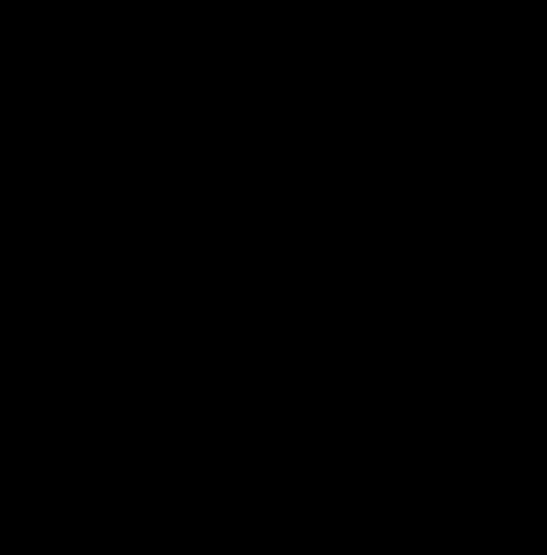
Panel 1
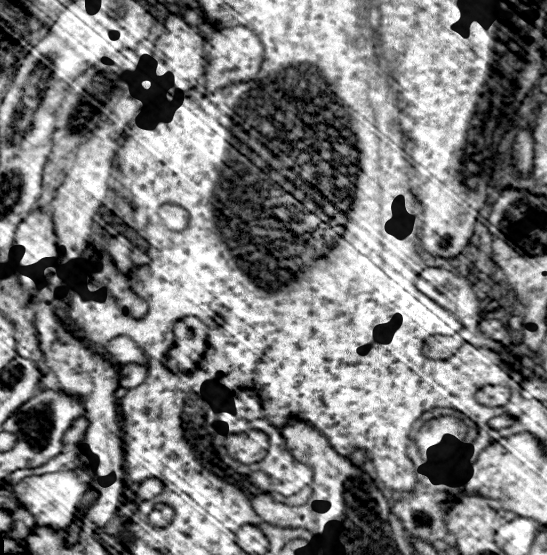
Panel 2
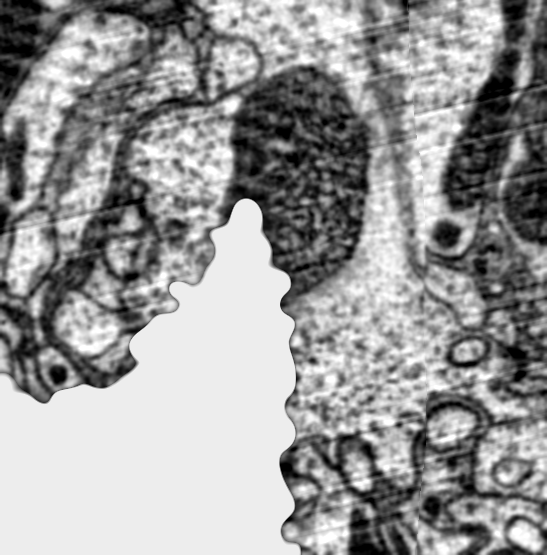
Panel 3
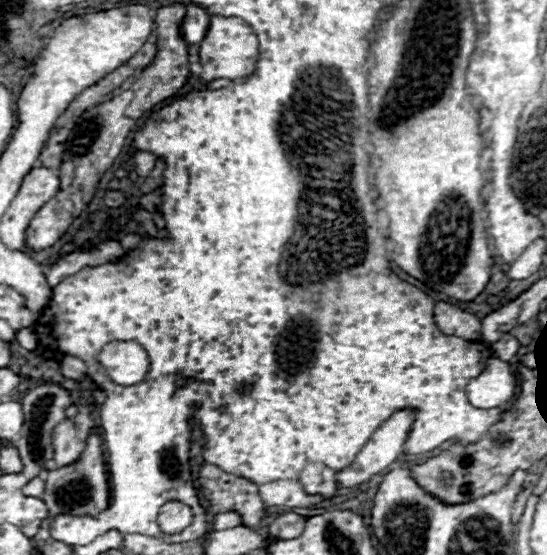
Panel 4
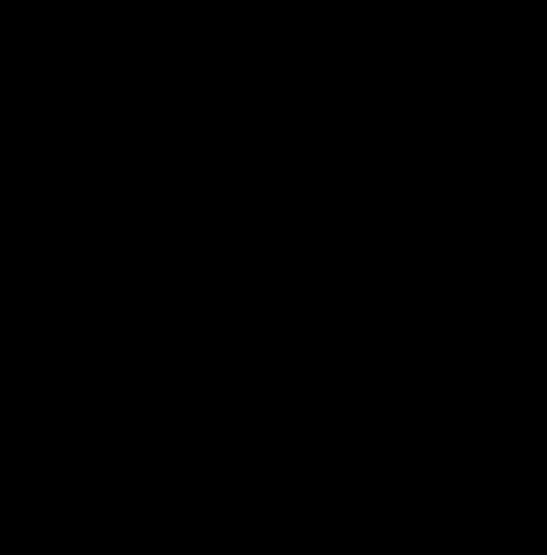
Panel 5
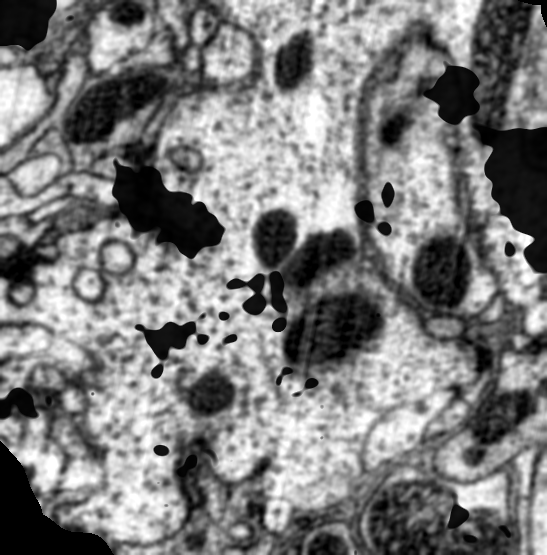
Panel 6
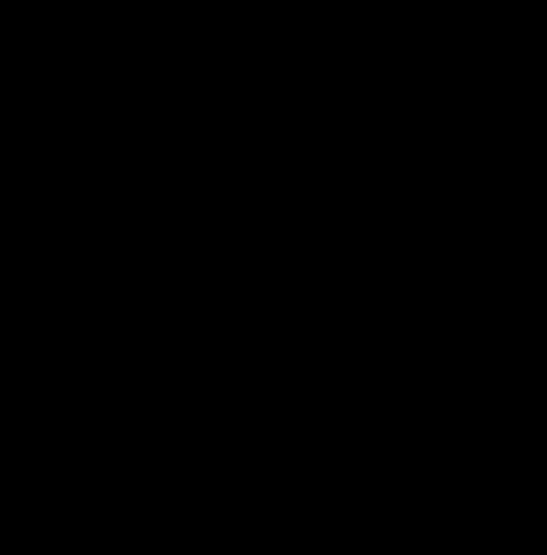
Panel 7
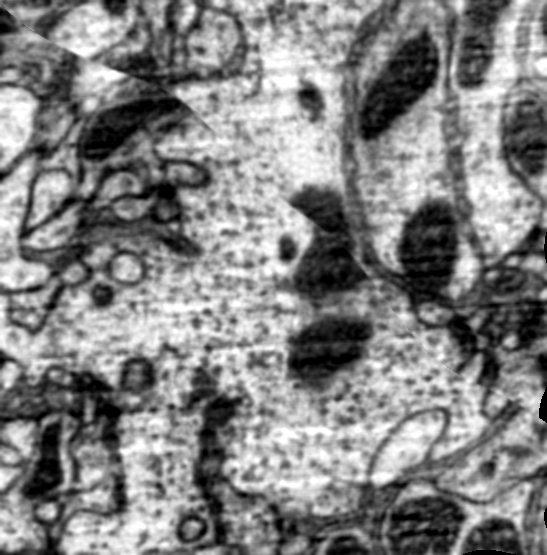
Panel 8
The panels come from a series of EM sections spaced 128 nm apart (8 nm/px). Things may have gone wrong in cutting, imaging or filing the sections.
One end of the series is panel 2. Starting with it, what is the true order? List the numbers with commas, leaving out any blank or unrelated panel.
2, 3, 4, 8, 6

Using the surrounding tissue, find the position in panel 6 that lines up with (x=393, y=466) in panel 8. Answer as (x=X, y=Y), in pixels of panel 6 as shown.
(x=378, y=455)

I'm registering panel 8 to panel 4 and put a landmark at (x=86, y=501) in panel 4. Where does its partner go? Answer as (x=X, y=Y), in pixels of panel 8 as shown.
(x=101, y=512)

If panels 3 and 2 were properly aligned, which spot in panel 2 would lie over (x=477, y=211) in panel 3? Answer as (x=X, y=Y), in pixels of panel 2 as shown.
(x=477, y=223)

